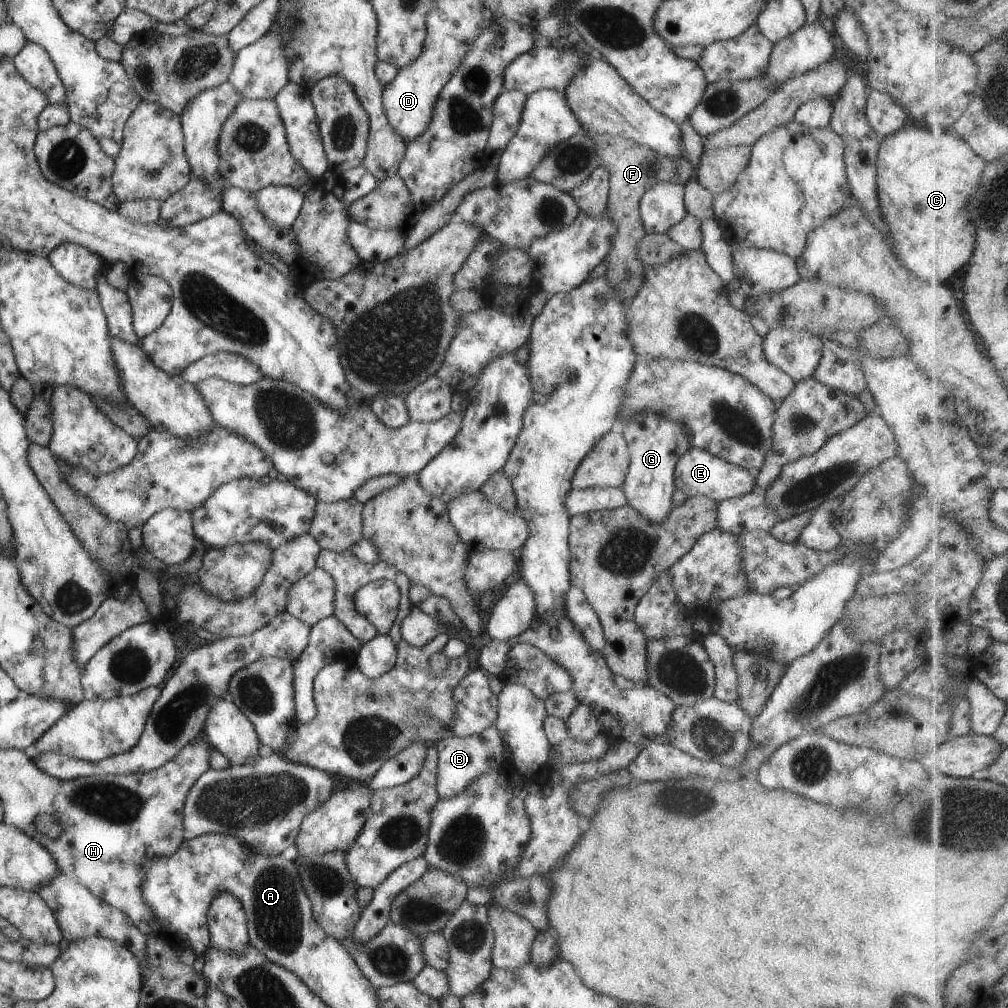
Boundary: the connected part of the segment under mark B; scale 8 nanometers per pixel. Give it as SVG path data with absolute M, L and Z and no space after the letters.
M492 725L480 734L459 737L456 735L440 739L435 746L439 752L437 770L437 791L441 799L449 799L459 795L466 787L490 769L500 769L507 764L504 757L504 745L498 729Z

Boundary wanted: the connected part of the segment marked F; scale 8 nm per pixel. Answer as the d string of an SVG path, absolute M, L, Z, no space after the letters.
M585 133L596 145L599 164L609 170L609 197L607 206L609 217L616 227L612 239L612 248L604 257L605 279L611 284L617 295L617 301L629 304L642 288L644 271L648 268L639 260L639 242L647 235L640 214L640 201L650 187L655 187L660 181L686 186L687 182L697 176L695 167L688 159L667 157L646 145L638 144L625 136L610 134L596 135Z

